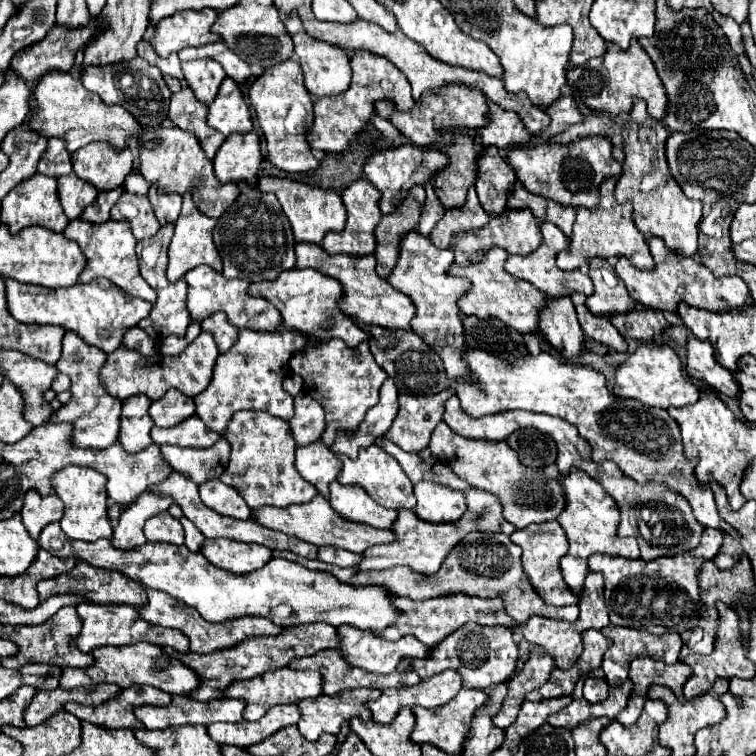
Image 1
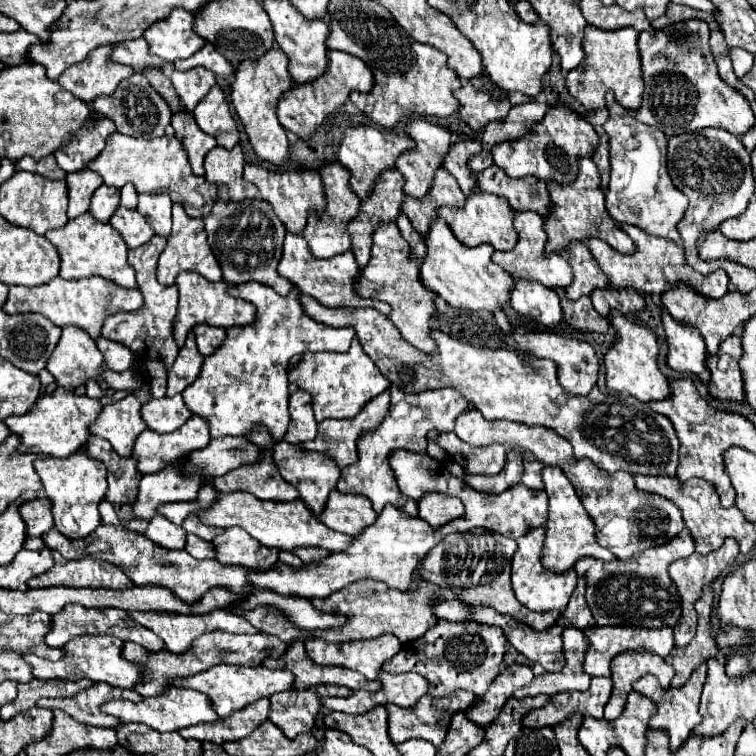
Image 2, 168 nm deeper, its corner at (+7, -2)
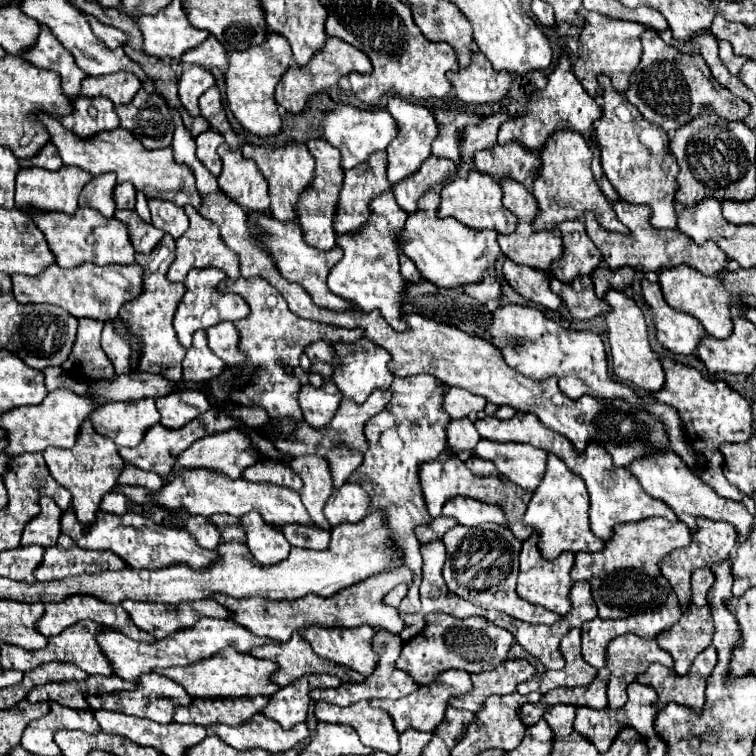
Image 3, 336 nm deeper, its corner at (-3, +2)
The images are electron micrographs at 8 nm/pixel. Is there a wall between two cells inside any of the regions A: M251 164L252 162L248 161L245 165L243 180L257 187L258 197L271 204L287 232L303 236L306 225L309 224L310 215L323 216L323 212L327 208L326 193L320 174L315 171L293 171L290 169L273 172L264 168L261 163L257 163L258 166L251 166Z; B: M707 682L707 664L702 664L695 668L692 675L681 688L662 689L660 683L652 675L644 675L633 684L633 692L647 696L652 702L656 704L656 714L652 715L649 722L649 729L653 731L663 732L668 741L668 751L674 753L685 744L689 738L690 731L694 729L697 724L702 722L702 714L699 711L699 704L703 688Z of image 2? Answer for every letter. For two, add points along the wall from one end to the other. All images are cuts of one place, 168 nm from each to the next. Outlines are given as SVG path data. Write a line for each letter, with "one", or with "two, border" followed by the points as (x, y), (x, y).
A: one
B: one

